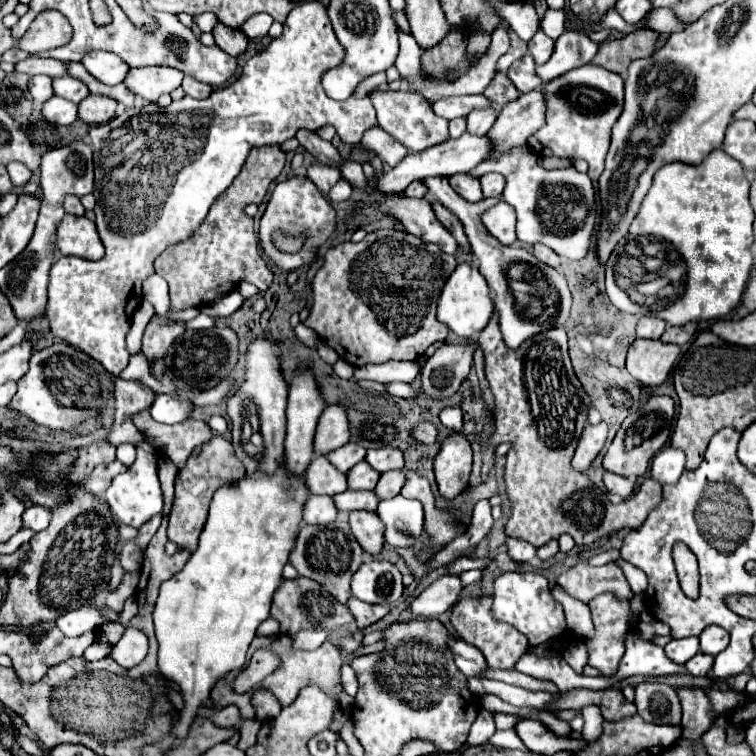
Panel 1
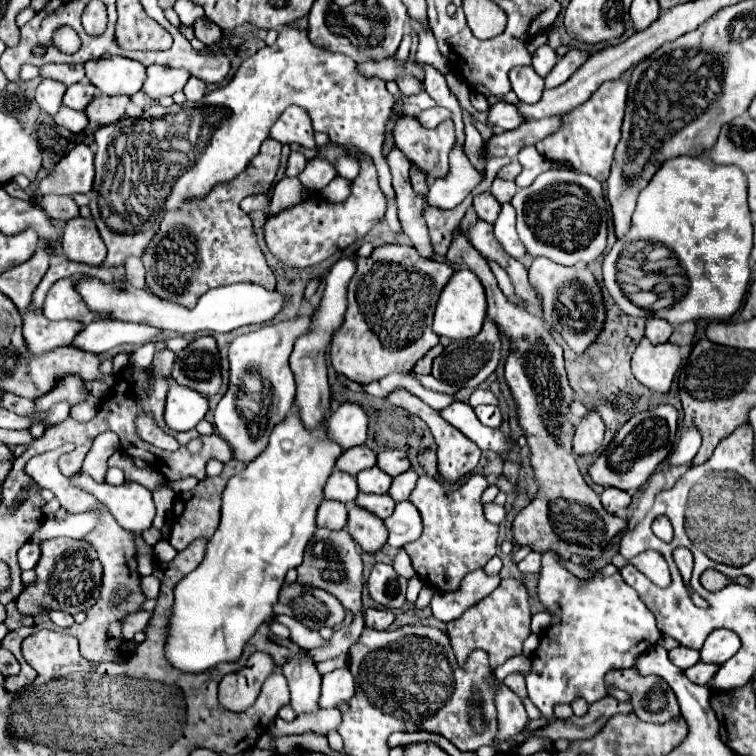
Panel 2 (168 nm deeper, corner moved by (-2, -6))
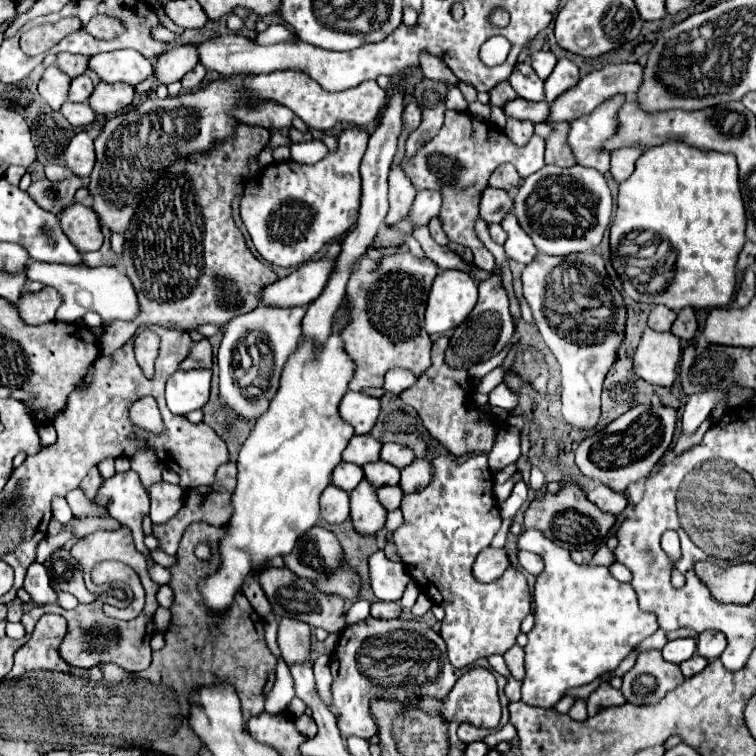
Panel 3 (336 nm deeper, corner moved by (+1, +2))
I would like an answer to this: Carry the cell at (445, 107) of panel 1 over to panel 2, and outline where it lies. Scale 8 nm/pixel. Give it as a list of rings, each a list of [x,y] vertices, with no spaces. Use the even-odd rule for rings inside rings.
[[[438,106],[428,108],[428,110],[420,112],[420,116],[418,116],[420,124],[424,124],[426,128],[436,128],[440,122],[444,122],[448,118],[452,118],[452,112],[448,108],[438,108]]]

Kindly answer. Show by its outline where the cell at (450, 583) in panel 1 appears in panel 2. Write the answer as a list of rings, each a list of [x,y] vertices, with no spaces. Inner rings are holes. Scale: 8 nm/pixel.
[[[476,570],[464,576],[456,592],[436,592],[432,598],[432,616],[440,622],[460,618],[464,610],[480,602],[500,584],[500,576],[486,576],[484,570]]]

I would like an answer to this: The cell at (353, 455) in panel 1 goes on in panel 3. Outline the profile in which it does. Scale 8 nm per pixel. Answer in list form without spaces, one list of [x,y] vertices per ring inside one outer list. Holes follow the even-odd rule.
[[[371,434],[353,436],[349,446],[343,452],[343,460],[353,462],[357,466],[363,466],[363,464],[369,464],[369,462],[377,462],[379,452],[381,452],[381,442],[373,440]]]

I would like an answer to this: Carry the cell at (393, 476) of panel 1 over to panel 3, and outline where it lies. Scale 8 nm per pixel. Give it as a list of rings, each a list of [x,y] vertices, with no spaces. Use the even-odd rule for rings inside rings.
[[[413,460],[409,466],[401,470],[399,486],[405,494],[409,494],[429,486],[431,480],[433,480],[433,464],[429,460]]]

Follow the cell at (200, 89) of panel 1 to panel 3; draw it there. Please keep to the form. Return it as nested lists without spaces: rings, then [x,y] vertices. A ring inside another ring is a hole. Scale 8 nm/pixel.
[[[197,64],[191,72],[187,72],[187,74],[183,76],[183,80],[181,80],[183,88],[195,88],[195,86],[199,86],[201,80],[205,78],[205,74],[207,74],[207,70],[205,70],[201,64]]]

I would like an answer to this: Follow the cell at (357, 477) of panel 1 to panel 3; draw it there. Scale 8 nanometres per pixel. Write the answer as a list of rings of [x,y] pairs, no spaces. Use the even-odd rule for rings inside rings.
[[[383,460],[373,462],[373,464],[365,464],[363,470],[365,470],[365,478],[375,488],[379,488],[379,486],[397,486],[399,478],[401,478],[401,470],[393,464],[383,462]]]

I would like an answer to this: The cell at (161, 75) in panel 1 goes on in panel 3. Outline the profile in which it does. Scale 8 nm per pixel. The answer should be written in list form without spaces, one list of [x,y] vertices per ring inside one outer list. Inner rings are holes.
[[[193,44],[173,46],[155,60],[155,76],[161,84],[171,84],[181,80],[199,62],[197,48]]]

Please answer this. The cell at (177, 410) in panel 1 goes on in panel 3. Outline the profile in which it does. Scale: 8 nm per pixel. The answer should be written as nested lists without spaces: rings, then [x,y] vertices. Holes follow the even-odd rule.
[[[177,370],[167,380],[167,406],[173,414],[187,414],[203,408],[209,400],[211,370]]]

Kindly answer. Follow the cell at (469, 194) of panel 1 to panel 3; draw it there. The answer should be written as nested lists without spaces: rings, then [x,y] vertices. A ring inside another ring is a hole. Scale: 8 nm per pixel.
[[[487,188],[481,198],[481,218],[487,224],[499,224],[509,212],[513,212],[513,198],[499,188]]]

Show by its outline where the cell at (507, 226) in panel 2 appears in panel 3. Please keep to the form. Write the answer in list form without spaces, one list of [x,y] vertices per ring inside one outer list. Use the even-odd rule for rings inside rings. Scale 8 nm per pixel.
[[[507,214],[505,220],[501,222],[501,226],[509,234],[509,238],[505,242],[507,258],[521,262],[521,264],[531,264],[533,258],[537,256],[537,248],[535,248],[533,240],[529,238],[529,234],[519,226],[517,218],[513,214]]]

